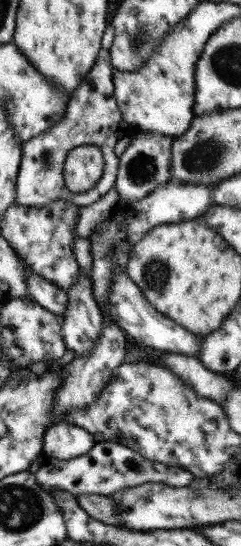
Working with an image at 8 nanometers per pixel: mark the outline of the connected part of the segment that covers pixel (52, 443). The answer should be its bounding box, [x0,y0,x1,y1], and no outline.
[42,422,98,460]

